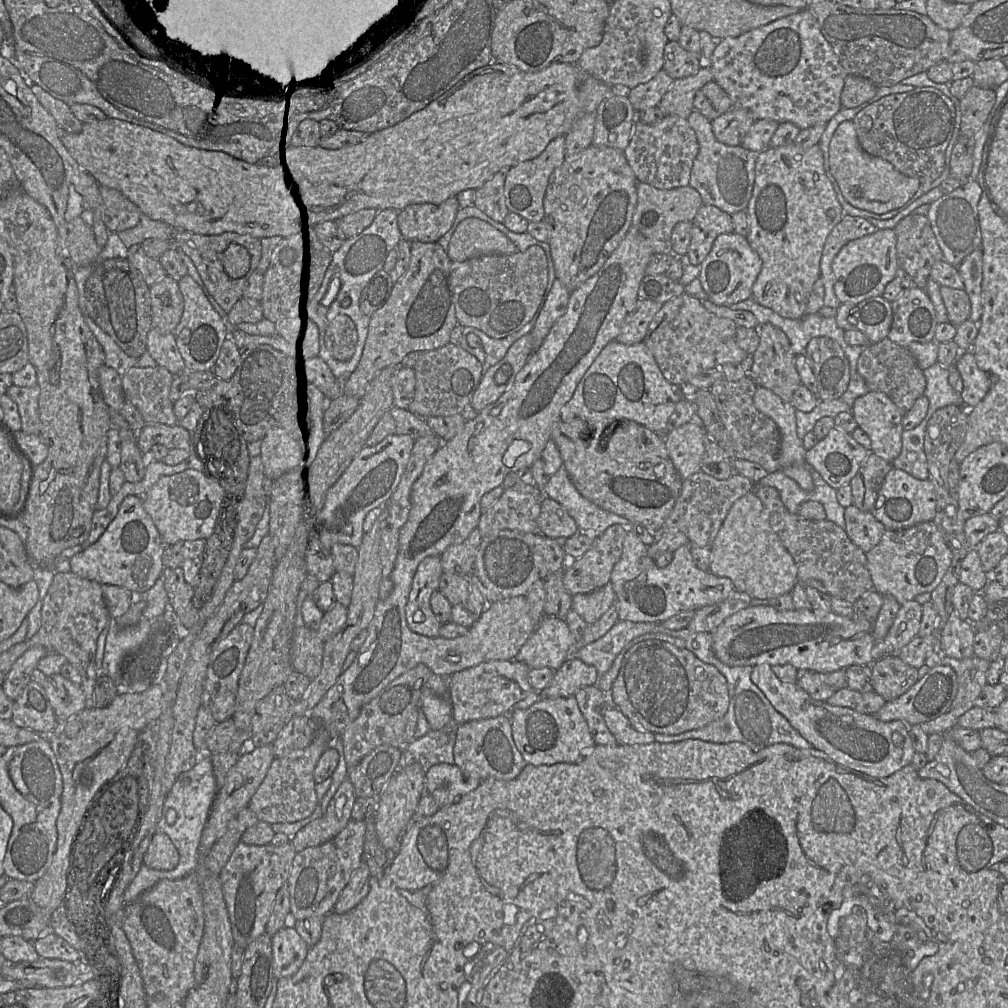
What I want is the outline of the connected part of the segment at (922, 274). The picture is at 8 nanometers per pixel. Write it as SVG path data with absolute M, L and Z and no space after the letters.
M912 213L894 228L898 267L906 271L916 286L926 291L932 266L944 259L930 220Z

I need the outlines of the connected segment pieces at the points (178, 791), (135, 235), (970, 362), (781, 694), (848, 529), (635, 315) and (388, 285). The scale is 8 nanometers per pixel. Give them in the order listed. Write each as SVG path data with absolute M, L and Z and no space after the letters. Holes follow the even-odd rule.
M202 749L197 752L197 763L195 766L191 770L182 773L174 783L170 792L166 795L161 818L156 827L156 833L168 835L177 848L179 852L178 865L173 870L163 871L155 870L142 864L136 877L125 890L125 904L132 904L144 892L161 880L179 880L194 873L198 868L200 862L199 845L201 836L218 792L218 785L213 772L212 754L209 749ZM169 809L174 809L177 812L177 819L173 825L169 825L166 821L166 814Z
M142 213L139 223L130 229L118 234L124 245L129 248L135 244L141 244L149 238L161 240L174 240L176 230L169 224L156 221Z
M973 351L961 352L955 366L963 381L960 394L964 407L973 408L987 395L991 386L990 377L978 367Z
M767 663L753 667L751 680L812 747L824 752L839 766L872 778L884 778L911 763L916 751L909 726L903 721L883 722L875 715L817 701L797 683L781 681Z
M853 504L845 508L844 519L845 532L864 553L875 547L887 530L872 512L862 511Z
M638 298L634 308L626 315L615 340L625 345L643 342L649 324L661 306L655 301Z
M378 271L363 288L360 296L360 309L362 313L371 317L388 300L394 282L388 272Z

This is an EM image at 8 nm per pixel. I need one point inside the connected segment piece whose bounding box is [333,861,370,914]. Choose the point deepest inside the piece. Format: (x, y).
(356, 890)

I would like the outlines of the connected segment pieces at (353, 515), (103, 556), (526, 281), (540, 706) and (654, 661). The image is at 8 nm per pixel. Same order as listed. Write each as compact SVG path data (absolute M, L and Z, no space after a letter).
M389 435L375 446L365 446L329 489L320 512L317 532L329 550L335 544L358 548L364 536L363 523L374 508L384 506L398 486L408 465L415 439L410 435Z
M128 495L101 537L70 558L70 570L99 584L115 585L131 592L145 592L155 584L164 570L162 556L166 546L150 515L144 509L142 498Z
M538 246L512 254L491 254L451 262L449 286L458 325L475 327L491 338L516 332L533 316L547 286L547 259Z
M574 696L540 699L529 708L510 714L515 745L527 764L577 763L595 746L588 724Z
M647 639L626 645L626 655L612 685L611 703L640 728L677 735L724 717L730 698L727 680L715 666L701 661L685 647Z

